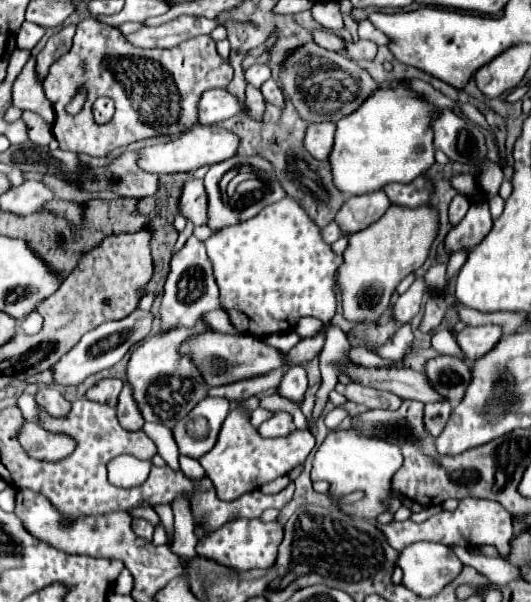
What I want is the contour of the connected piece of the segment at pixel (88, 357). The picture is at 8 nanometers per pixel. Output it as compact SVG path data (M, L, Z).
M134 311L130 313L126 319L120 321L108 321L92 331L88 331L82 341L76 343L76 347L70 349L68 355L64 355L60 361L56 361L56 365L50 369L52 371L52 381L56 385L78 385L82 383L86 377L102 371L102 369L110 369L112 365L116 365L132 345L136 345L138 341L142 341L152 327L152 313L150 311Z

